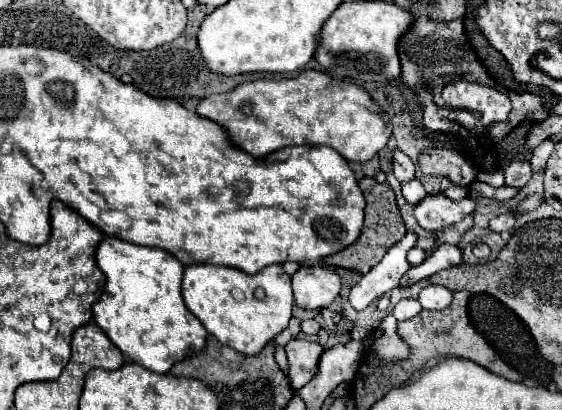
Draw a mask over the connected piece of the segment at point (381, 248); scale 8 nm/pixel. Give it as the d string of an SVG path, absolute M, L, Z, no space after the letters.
M364 177L358 181L358 187L362 189L364 199L366 199L366 217L364 217L362 235L358 237L356 243L352 243L344 251L326 257L324 263L344 267L344 269L352 269L358 273L368 273L376 263L380 263L380 259L386 255L386 251L406 235L406 227L404 227L404 221L400 217L400 209L396 205L394 191L390 189L388 183L378 183L372 177Z

